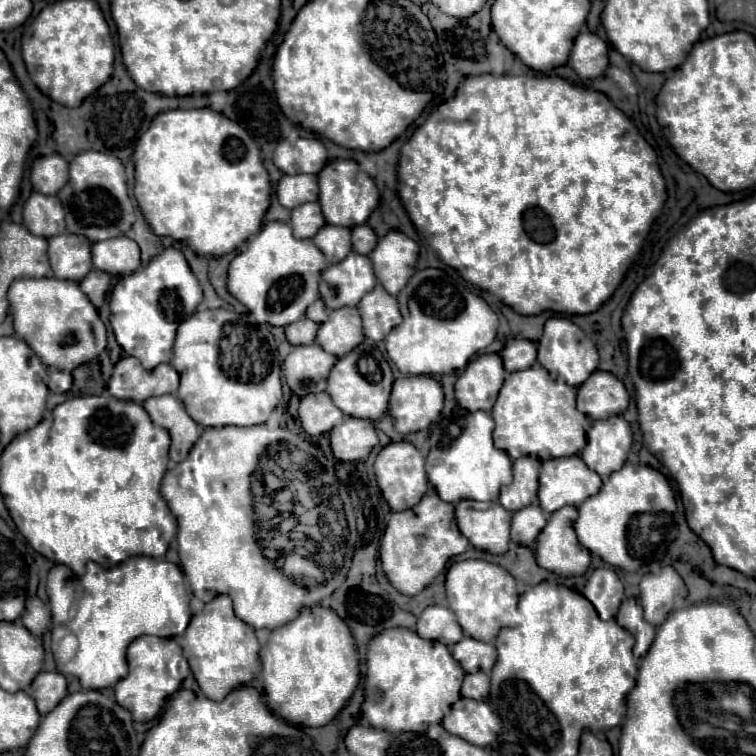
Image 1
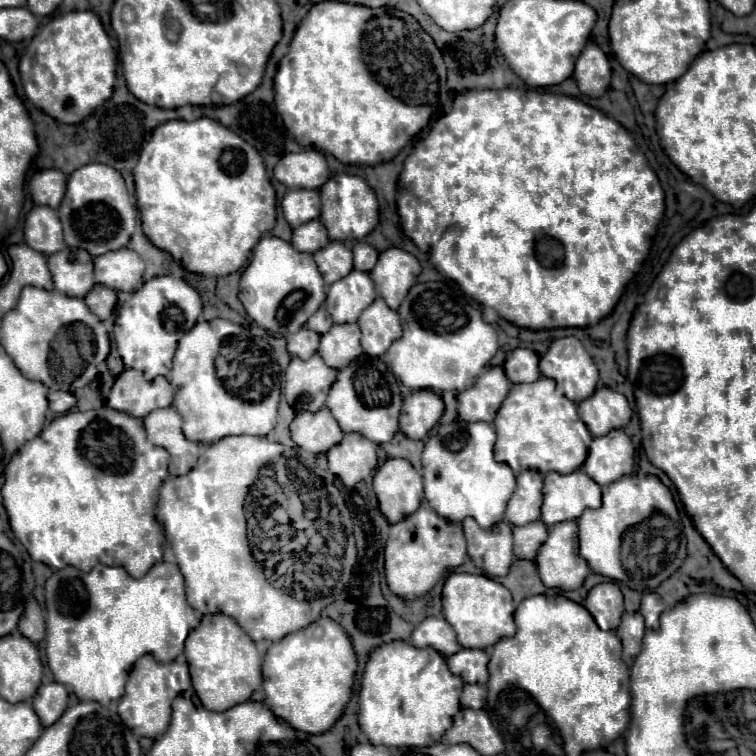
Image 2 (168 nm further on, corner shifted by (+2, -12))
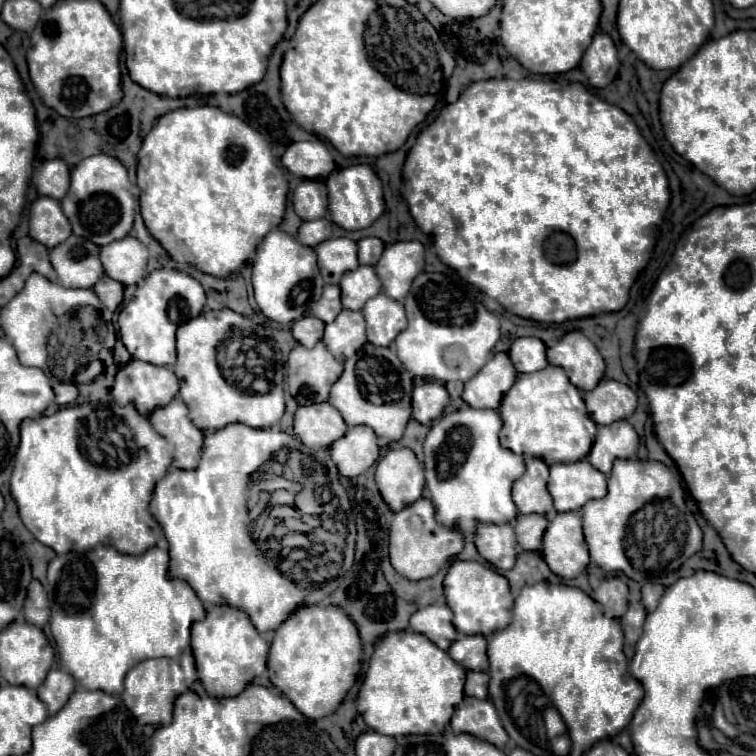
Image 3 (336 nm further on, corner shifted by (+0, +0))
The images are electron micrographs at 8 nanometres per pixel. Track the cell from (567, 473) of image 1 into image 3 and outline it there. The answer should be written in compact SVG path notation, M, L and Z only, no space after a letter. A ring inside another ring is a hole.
M586 460L574 464L552 464L548 488L558 512L580 510L588 500L602 498L608 492L606 476Z

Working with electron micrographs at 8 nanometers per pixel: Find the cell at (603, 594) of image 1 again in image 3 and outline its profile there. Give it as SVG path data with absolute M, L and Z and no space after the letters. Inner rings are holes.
M606 578L596 588L594 600L604 604L604 614L608 618L620 618L628 608L628 586L618 578Z

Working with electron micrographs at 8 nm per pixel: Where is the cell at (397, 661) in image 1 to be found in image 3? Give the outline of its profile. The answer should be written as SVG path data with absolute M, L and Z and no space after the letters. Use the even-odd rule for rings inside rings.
M402 630L402 632L390 632L384 638L380 638L372 658L368 672L364 676L362 688L358 692L356 708L364 722L382 734L388 736L408 736L408 734L440 734L444 732L446 724L450 722L456 706L464 700L464 678L466 670L450 660L450 656L440 650L436 644L432 644L426 636L416 634L412 630Z

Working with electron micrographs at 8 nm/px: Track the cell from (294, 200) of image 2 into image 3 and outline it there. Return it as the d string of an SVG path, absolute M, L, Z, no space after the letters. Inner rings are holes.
M304 180L294 190L294 210L302 220L318 220L328 212L328 190L322 180Z

